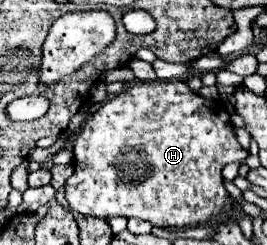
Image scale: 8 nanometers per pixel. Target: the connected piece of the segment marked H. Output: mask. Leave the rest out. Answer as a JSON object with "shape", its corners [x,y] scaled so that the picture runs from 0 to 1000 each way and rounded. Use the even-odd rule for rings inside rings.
{"shape":[[[581,327],[581,335],[521,335],[491,359],[476,359],[468,376],[438,384],[431,400],[416,400],[408,416],[393,416],[363,457],[333,465],[318,482],[318,506],[303,514],[311,531],[281,555],[273,571],[273,718],[243,743],[243,808],[258,824],[258,841],[318,882],[363,882],[363,890],[401,890],[401,882],[468,882],[468,890],[528,890],[566,906],[573,922],[603,922],[603,931],[685,931],[685,922],[715,922],[715,914],[745,914],[745,906],[775,906],[790,890],[813,890],[820,873],[858,873],[865,865],[865,808],[835,759],[835,727],[828,727],[828,694],[835,678],[850,678],[858,661],[910,661],[933,620],[918,620],[903,604],[903,588],[880,563],[880,531],[865,514],[865,482],[835,433],[835,416],[820,408],[790,408],[790,400],[760,400],[730,376],[715,376],[685,335],[655,327],[655,335],[610,335],[610,327]]]}

